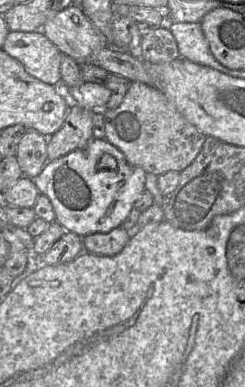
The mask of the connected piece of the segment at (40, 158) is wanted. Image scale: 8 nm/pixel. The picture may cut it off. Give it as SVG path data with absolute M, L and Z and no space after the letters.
M28 130L18 142L16 158L23 175L34 179L47 164L47 137Z

